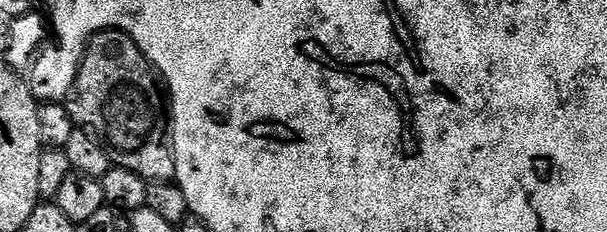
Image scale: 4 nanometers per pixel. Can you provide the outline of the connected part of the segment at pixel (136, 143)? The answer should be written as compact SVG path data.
M113 30L100 31L97 35L93 35L91 41L88 43L88 48L84 50L84 59L80 62L80 68L78 69L76 80L72 86L72 93L66 100L66 106L72 118L73 125L88 134L88 136L104 150L106 157L112 163L113 167L125 167L126 169L130 169L130 173L136 173L138 177L142 177L148 183L170 183L175 180L176 163L172 159L172 152L170 150L170 115L166 110L165 92L158 82L158 75L152 64L149 63L146 56L138 49L136 42L134 42L131 37L124 34L124 32Z

